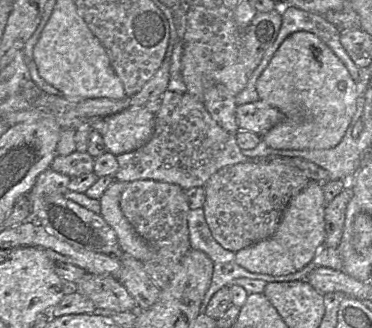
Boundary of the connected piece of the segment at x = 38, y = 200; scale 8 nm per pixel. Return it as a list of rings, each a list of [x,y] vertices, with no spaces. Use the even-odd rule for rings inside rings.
[[[48,169],[38,175],[34,186],[27,194],[31,202],[31,215],[24,223],[30,223],[37,218],[43,205],[43,200],[48,195],[65,194],[69,191],[68,184],[71,177]]]

